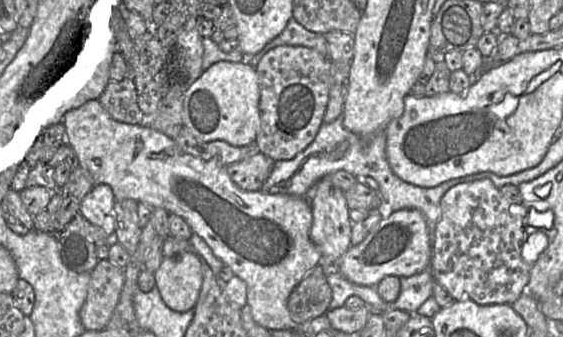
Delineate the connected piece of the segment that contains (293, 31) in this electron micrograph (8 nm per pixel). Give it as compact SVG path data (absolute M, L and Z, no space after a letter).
M292 16L283 31L269 41L259 52L254 54L249 64L256 67L261 57L267 51L280 45L309 47L328 57L325 35L307 30Z

